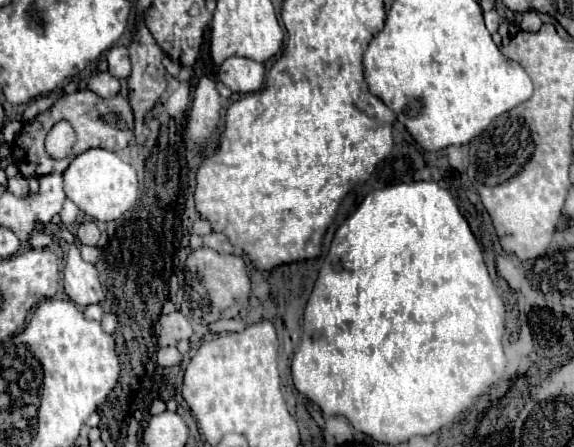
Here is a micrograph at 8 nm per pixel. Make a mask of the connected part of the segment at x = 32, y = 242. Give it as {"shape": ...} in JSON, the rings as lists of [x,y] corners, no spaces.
{"shape":[[[37,231],[33,233],[27,241],[21,241],[23,247],[33,247],[33,249],[39,249],[39,247],[49,247],[53,243],[53,237],[47,235],[45,231]]]}

